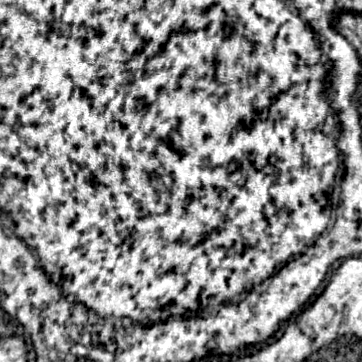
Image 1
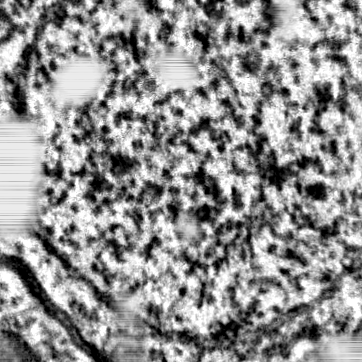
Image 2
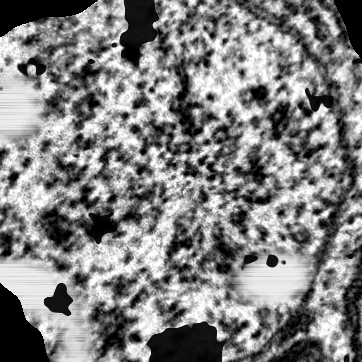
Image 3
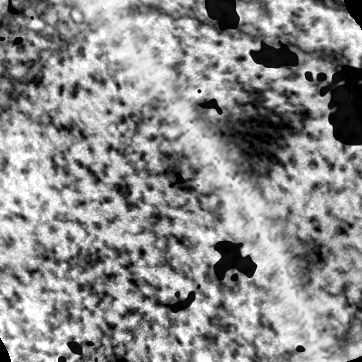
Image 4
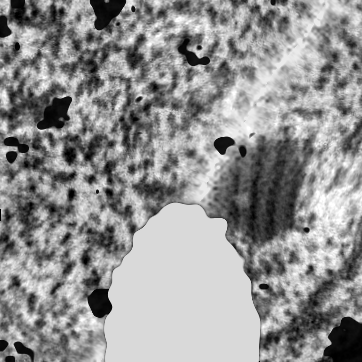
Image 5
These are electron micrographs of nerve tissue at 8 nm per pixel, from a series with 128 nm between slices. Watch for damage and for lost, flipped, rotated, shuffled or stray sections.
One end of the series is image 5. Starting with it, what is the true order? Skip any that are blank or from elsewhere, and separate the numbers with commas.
5, 4, 3, 2, 1

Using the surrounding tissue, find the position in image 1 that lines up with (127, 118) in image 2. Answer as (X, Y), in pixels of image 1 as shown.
(232, 122)

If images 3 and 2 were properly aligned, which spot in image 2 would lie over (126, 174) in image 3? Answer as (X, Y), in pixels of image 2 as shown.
(212, 127)

